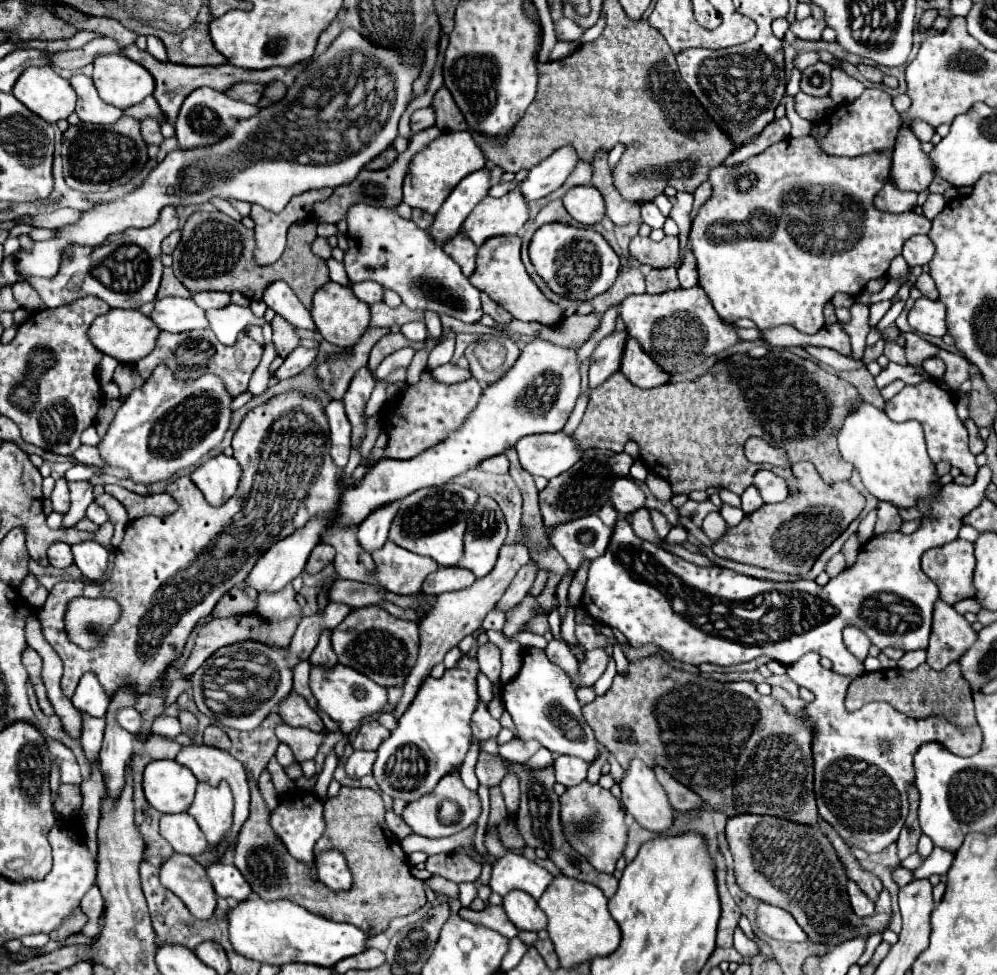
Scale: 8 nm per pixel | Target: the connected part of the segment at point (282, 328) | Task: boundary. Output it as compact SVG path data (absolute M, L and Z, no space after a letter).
M275 317L271 321L271 327L273 327L273 343L277 349L277 355L271 363L271 373L273 373L279 367L279 363L283 363L283 359L299 345L299 335L297 335L295 327L291 323L287 323L287 319L283 319L283 317Z

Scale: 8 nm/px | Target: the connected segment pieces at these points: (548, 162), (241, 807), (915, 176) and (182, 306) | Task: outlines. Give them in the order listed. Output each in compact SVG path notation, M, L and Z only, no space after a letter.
M565 145L557 149L553 155L543 159L543 163L539 163L529 171L527 179L521 185L523 195L527 195L529 201L535 201L553 193L565 183L565 179L571 175L571 171L577 167L579 161L581 159L575 147Z
M197 743L183 745L181 751L177 753L175 761L177 761L179 765L185 765L187 769L191 769L193 775L195 775L199 781L205 781L205 783L209 783L209 785L219 785L219 781L223 779L223 781L229 783L229 787L231 787L231 791L233 791L233 799L235 799L235 813L233 813L233 817L235 817L235 821L233 821L233 827L231 827L231 831L229 831L229 837L227 837L227 841L225 841L221 847L217 847L217 849L211 849L211 847L209 847L209 853L215 857L215 861L219 861L219 859L223 857L225 845L229 845L231 841L235 841L237 831L241 829L241 825L245 823L245 819L247 819L247 815L249 815L249 785L247 785L245 769L243 769L243 765L241 765L229 751L215 749L215 747L211 747L211 745L197 745Z
M901 125L895 141L893 151L893 165L891 165L891 179L903 191L923 191L935 177L935 165L929 155L921 149L921 141L915 133Z
M165 297L155 301L155 309L151 319L161 331L181 333L193 329L207 329L209 321L205 317L205 309L201 309L191 297Z

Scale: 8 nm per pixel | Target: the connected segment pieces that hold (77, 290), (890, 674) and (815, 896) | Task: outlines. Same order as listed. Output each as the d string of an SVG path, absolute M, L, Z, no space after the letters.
M163 207L161 213L159 213L159 219L151 227L143 227L143 229L129 227L129 229L125 229L121 233L109 235L105 239L105 243L97 245L97 247L77 245L77 243L69 245L63 251L59 273L55 277L31 277L31 279L27 279L27 283L39 293L39 297L43 299L43 303L47 307L61 307L61 305L67 305L67 303L71 303L75 299L81 299L83 295L95 295L95 297L105 299L105 303L109 307L139 309L143 303L149 303L149 301L155 299L155 293L157 293L159 281L161 281L161 273L163 273L163 263L159 259L159 255L161 255L161 247L159 245L177 227L179 227L179 217L177 217L175 207Z
M925 663L913 671L881 669L875 673L863 673L855 681L851 681L851 685L847 689L847 697L845 697L847 711L857 711L863 705L873 703L873 701L885 701L885 703L893 705L893 709L907 713L913 719L924 719L937 715L937 717L945 717L964 730L977 725L971 691L969 691L965 679L961 677L959 663L951 663L943 671L933 671Z
M735 815L727 819L727 841L729 849L735 859L735 877L737 885L751 897L777 905L785 911L789 911L795 921L803 927L803 931L809 935L815 943L825 943L829 949L839 945L843 939L851 939L855 935L871 935L877 929L885 929L889 925L887 913L875 913L871 917L857 917L851 909L849 895L847 895L847 875L845 869L829 843L827 835L823 835L817 827L793 823L781 817L771 815Z

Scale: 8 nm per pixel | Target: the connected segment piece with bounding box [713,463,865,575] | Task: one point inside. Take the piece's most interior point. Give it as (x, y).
(788, 536)

